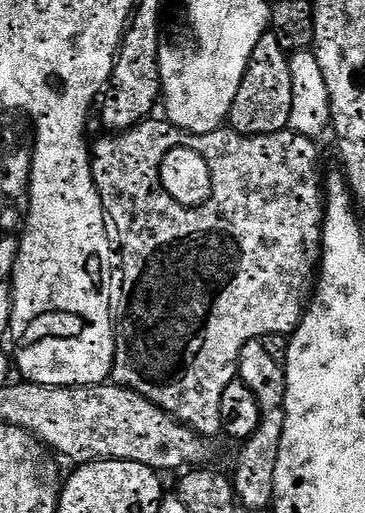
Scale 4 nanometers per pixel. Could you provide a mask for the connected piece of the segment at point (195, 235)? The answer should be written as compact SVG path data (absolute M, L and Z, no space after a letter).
M219 129L211 135L196 135L192 139L192 148L206 159L211 171L211 197L201 207L185 207L171 197L161 183L154 183L154 171L146 166L146 159L126 159L122 163L122 155L126 155L126 147L118 143L118 147L106 147L110 155L102 159L102 147L97 143L92 147L94 164L94 180L102 198L102 208L106 210L109 222L116 232L116 239L122 242L120 247L121 272L120 287L130 296L126 299L126 316L116 323L114 337L114 369L112 379L119 387L127 387L130 391L140 393L148 401L163 407L169 415L173 415L179 423L189 427L196 435L211 437L223 434L221 421L221 398L228 385L238 374L238 358L248 345L250 339L265 340L266 335L293 335L295 327L302 321L308 306L308 296L316 283L316 272L322 258L322 225L324 222L324 175L318 172L318 146L313 139L298 135L289 129L277 131L271 135L241 135L233 129Z

